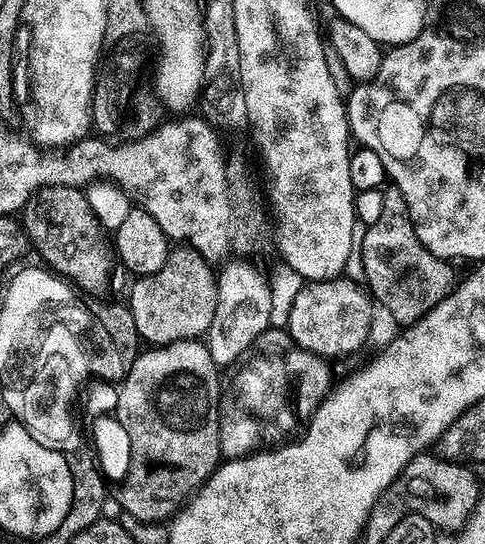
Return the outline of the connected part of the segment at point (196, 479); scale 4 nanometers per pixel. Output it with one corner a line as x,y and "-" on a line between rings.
200,339
175,341
145,350
133,359
124,382
118,385
114,416
130,437
132,454
129,470
119,482
120,490
117,493
115,490
114,497
120,500
127,516
164,523
221,464
220,422
212,419
209,425
204,425
204,416
214,405
218,366
207,344

